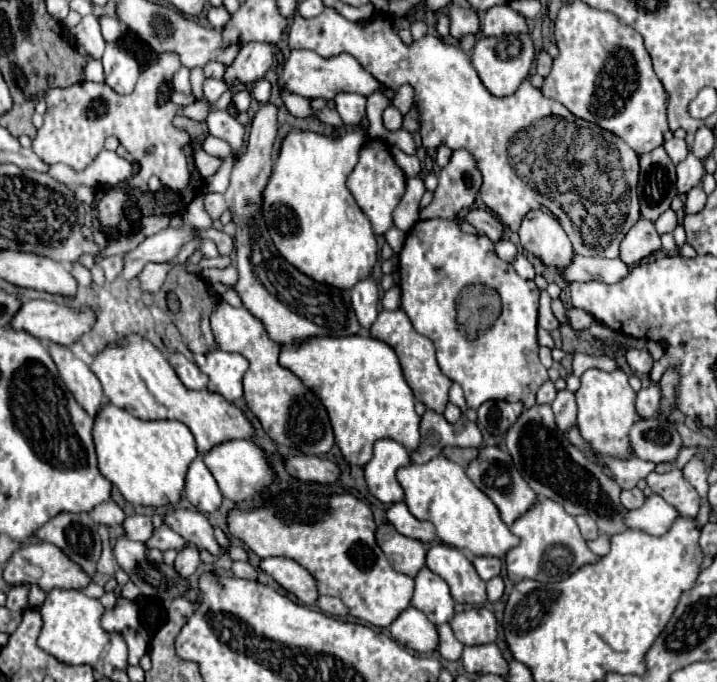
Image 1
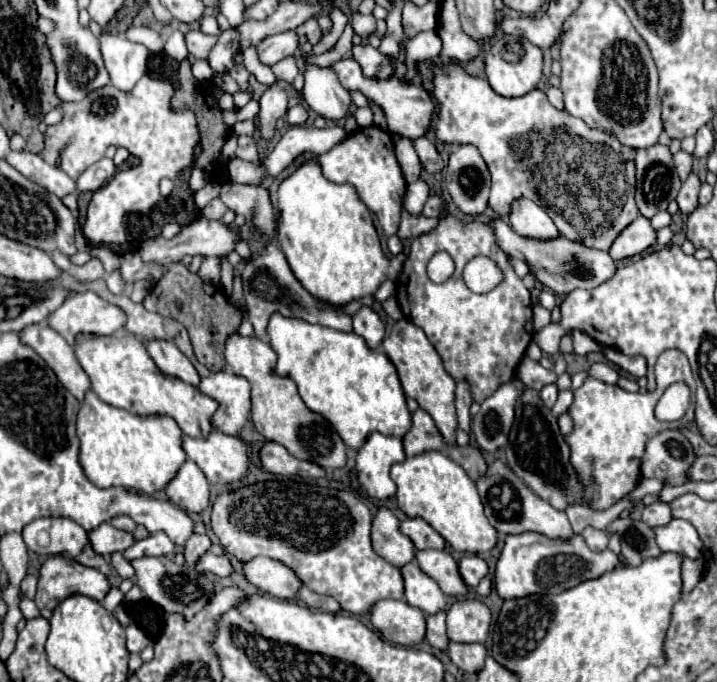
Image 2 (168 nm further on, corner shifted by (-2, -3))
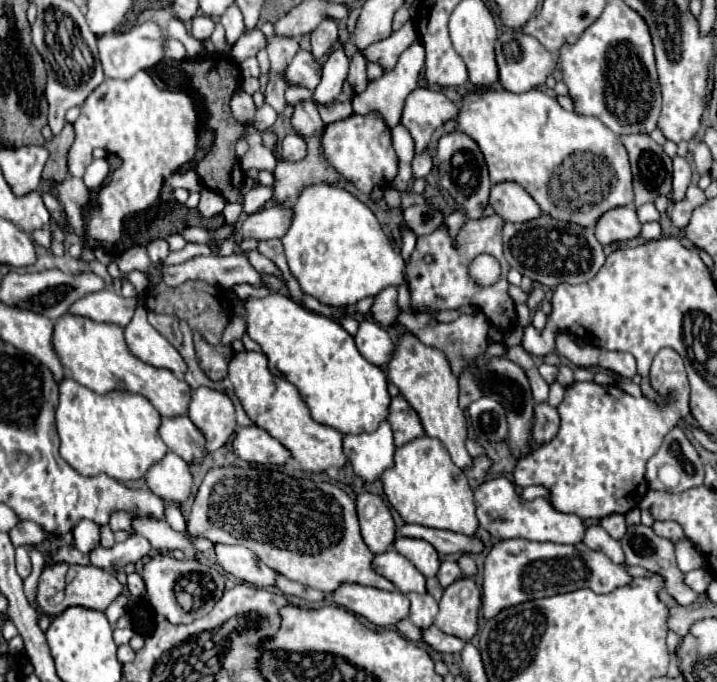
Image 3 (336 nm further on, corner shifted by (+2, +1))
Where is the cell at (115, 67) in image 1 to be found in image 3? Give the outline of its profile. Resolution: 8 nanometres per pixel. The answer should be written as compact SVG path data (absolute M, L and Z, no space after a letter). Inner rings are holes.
M144 22L128 32L102 34L98 38L98 52L106 78L132 78L138 70L146 70L156 62L160 62L164 56L162 40L164 40L164 32L154 22Z

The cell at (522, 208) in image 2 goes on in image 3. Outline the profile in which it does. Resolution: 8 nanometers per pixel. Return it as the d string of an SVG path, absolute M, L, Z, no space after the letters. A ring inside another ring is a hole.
M502 182L492 186L490 204L494 212L504 218L504 222L522 224L542 216L542 210L536 200L516 182Z

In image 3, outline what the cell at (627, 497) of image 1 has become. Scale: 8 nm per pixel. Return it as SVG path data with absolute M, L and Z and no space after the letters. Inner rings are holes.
M654 520L652 528L654 528L654 532L656 532L658 536L668 538L668 540L672 540L672 542L684 538L684 532L682 532L682 528L680 528L678 522L670 522L670 520L666 520L666 522L662 522L662 520Z

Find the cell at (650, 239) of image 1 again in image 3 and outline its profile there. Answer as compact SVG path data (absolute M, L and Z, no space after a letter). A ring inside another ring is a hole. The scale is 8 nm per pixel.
M634 204L606 212L596 224L596 238L602 246L632 240L640 236L640 232L642 232L642 224L636 218Z

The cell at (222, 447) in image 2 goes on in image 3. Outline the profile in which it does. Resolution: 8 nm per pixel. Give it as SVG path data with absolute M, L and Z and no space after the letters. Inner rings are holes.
M188 416L162 418L158 432L164 444L188 464L200 464L208 456L204 454L204 434L196 430L196 424Z

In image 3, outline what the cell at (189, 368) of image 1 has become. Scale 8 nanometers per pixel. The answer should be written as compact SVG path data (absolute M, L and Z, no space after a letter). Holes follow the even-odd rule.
M144 306L136 308L136 314L124 328L124 334L126 334L126 344L134 356L138 356L150 366L166 368L174 372L178 378L184 378L188 370L186 362L180 358L178 350L148 324Z

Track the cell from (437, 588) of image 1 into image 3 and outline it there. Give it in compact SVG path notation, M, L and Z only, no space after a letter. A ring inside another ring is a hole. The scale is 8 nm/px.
M394 548L374 556L374 570L394 582L394 586L402 590L402 594L426 594L426 578L408 562L408 558L404 558Z

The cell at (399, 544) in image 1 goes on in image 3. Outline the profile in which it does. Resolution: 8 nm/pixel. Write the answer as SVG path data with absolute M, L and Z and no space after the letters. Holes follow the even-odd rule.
M366 492L356 496L356 508L366 546L374 554L388 552L396 540L396 526L386 502L380 496Z

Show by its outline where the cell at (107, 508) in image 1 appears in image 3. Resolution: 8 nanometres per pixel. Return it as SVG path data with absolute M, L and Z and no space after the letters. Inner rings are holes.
M134 518L132 530L140 536L144 536L156 550L182 550L188 560L198 560L198 550L192 546L192 542L182 534L168 526L166 520L154 520L154 518Z

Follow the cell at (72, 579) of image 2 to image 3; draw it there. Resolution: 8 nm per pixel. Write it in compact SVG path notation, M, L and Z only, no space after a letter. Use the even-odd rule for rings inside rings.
M50 564L44 566L44 572L38 578L38 588L36 588L36 606L42 614L56 616L68 606L86 606L92 610L106 610L108 604L122 594L122 584L106 570L100 570L96 566L70 566L70 564ZM76 568L76 576L68 580L68 572Z

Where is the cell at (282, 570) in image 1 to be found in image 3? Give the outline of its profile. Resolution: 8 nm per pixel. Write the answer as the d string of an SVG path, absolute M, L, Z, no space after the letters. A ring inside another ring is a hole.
M216 544L218 564L232 576L254 584L258 588L270 588L276 584L276 572L268 568L252 550L246 546L226 546Z

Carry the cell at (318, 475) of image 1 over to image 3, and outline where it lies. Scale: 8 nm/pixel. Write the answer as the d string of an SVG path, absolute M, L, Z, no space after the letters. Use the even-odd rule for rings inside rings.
M250 426L250 428L242 428L236 434L234 440L234 452L252 464L286 464L292 454L290 450L286 450L276 438L272 438L266 430L258 428L258 426Z

